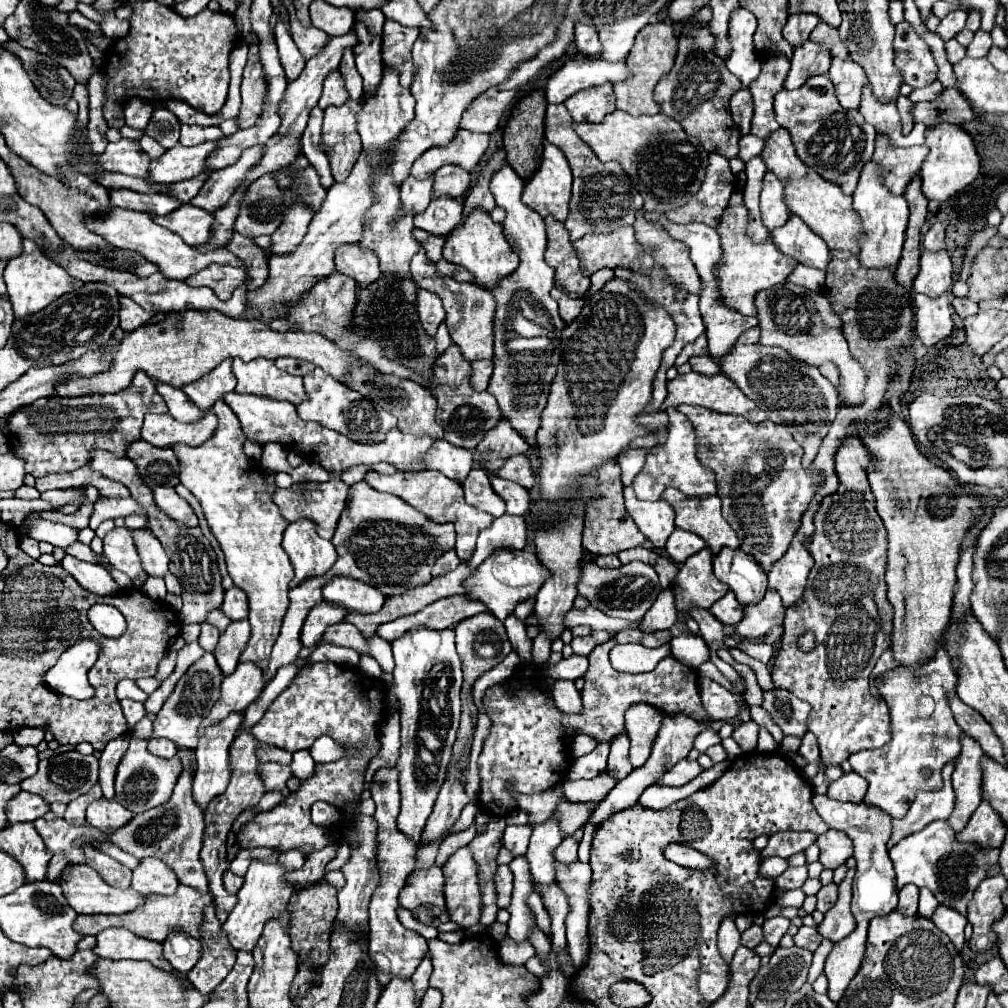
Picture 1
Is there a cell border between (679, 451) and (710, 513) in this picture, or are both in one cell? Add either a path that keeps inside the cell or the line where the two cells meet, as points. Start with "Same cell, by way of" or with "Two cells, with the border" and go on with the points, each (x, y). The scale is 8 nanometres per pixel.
Two cells, with the border (662, 497), (664, 490), (669, 487), (677, 488), (678, 490), (680, 490), (680, 492), (683, 492), (688, 496), (718, 495)

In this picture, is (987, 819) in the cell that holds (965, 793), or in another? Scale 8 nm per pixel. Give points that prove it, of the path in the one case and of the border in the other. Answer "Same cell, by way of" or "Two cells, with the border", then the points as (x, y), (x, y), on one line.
Two cells, with the border (957, 833), (962, 832), (968, 825), (972, 814), (974, 814), (983, 799)

